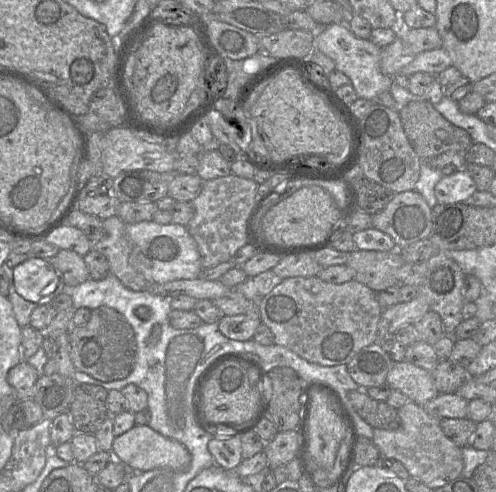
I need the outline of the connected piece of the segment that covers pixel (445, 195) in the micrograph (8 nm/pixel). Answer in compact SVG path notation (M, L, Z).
M466 170L443 177L434 189L440 204L464 203L476 191L476 183Z

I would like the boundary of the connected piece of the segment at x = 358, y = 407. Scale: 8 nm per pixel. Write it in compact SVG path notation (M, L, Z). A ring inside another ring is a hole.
M363 389L350 391L348 400L360 418L373 429L395 430L401 425L396 408L386 401L373 399Z

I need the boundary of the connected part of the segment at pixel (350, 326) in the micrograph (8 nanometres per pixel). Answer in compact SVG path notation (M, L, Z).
M318 276L285 278L255 305L261 322L273 334L274 344L281 345L301 358L321 366L346 365L363 348L380 341L380 321L384 307L378 300L377 292L355 279L333 284Z

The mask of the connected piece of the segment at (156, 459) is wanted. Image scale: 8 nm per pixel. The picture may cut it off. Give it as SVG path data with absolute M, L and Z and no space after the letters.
M135 425L115 437L111 453L115 460L123 463L129 471L149 471L157 468L185 471L191 463L191 454L182 443L163 436L149 425Z

